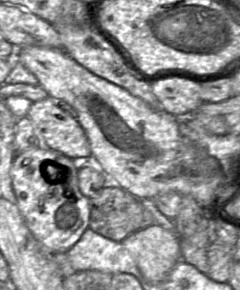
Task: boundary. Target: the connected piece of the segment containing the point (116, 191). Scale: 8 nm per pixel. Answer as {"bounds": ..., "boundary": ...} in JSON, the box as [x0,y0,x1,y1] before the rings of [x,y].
{"bounds":[89,186,155,242],"boundary":[[[120,186],[104,187],[89,199],[89,228],[110,240],[121,242],[130,234],[155,224],[141,199]]]}

